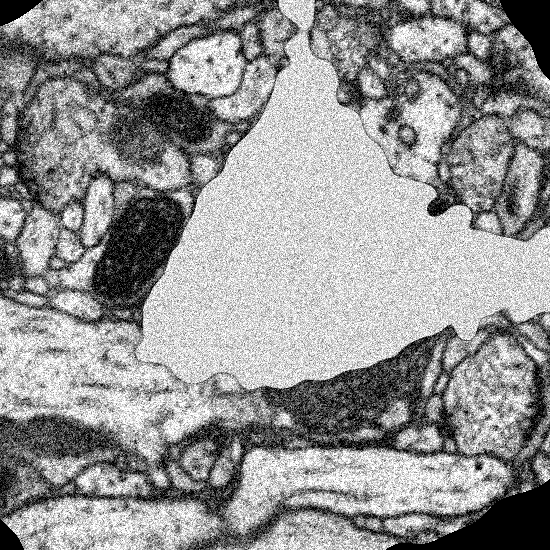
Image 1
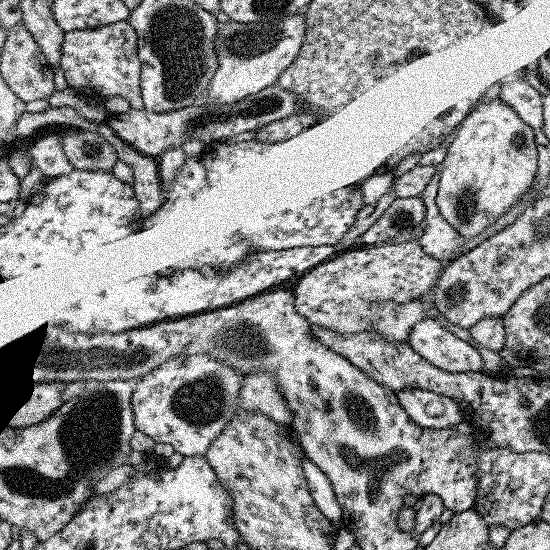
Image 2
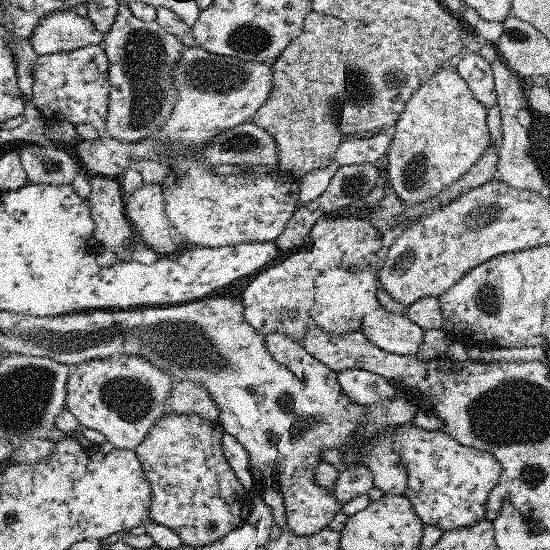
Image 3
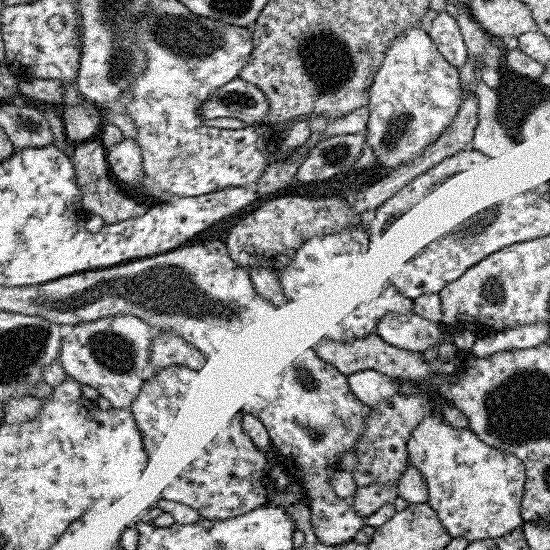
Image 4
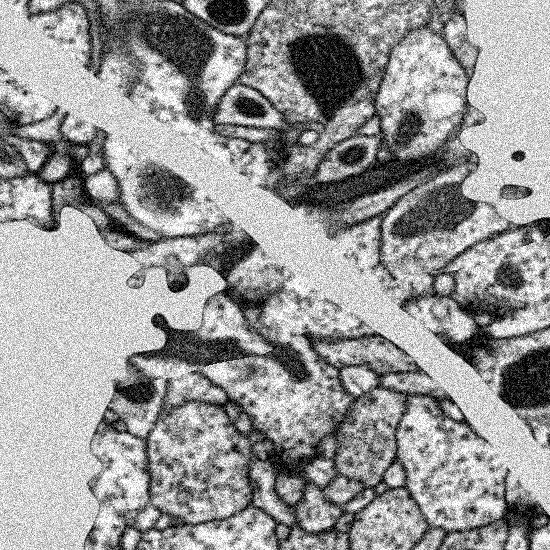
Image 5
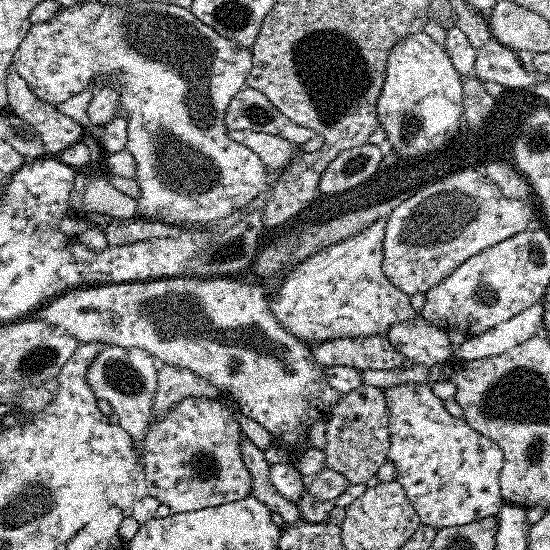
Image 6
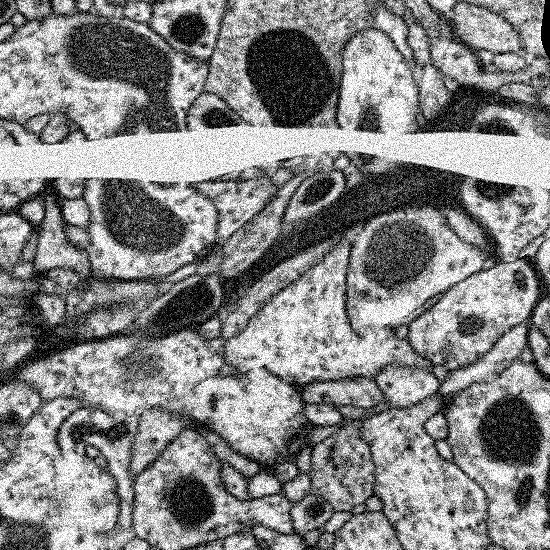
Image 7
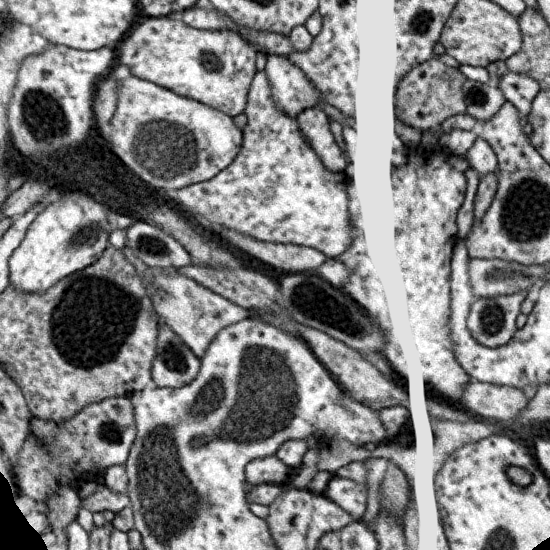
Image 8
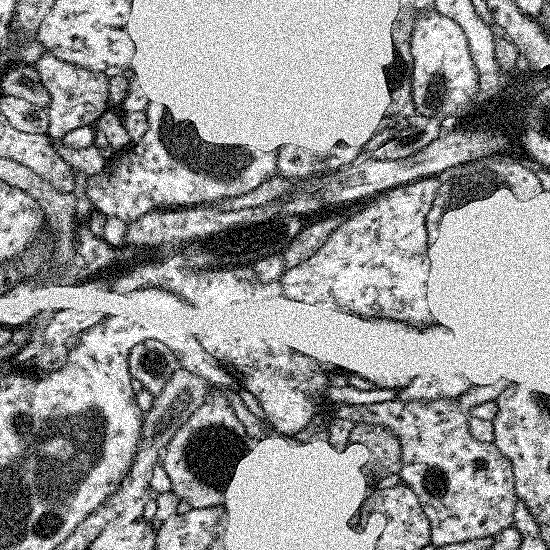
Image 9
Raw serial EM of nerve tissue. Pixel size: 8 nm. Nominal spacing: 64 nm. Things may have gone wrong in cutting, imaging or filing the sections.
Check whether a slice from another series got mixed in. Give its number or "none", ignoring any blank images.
1

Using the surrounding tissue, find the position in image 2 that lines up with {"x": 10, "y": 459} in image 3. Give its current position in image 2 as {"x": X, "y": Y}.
{"x": 85, "y": 489}

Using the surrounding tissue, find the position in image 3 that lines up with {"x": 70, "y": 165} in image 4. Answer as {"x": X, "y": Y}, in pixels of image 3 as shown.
{"x": 81, "y": 199}

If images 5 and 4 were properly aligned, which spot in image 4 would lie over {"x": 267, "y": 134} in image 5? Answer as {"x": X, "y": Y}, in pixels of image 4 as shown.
{"x": 259, "y": 127}

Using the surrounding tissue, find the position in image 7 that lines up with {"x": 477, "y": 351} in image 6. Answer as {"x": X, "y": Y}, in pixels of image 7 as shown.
{"x": 464, "y": 380}

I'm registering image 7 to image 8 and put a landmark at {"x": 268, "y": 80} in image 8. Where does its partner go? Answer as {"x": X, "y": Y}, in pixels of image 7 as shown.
{"x": 421, "y": 377}

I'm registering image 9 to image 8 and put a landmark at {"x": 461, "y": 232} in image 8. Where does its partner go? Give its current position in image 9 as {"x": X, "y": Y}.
{"x": 245, "y": 395}

